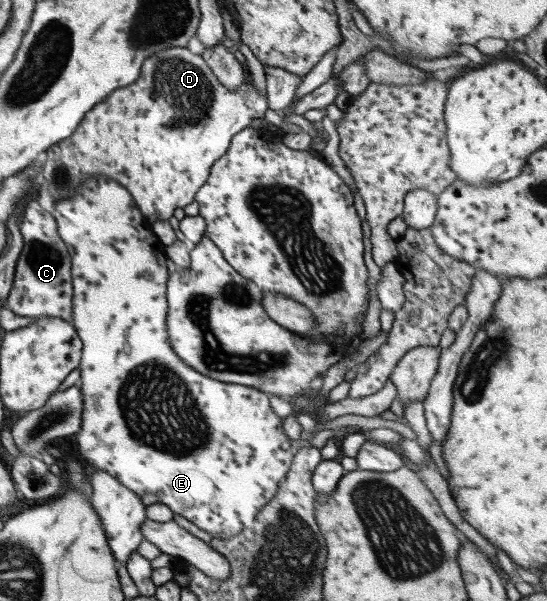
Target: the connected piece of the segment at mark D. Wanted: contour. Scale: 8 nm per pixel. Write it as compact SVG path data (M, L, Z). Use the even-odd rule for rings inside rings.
M166 48L146 57L141 65L140 73L134 82L123 88L116 88L112 93L109 93L101 102L94 105L90 111L84 114L84 117L77 123L77 128L65 139L60 140L55 145L52 145L46 150L46 161L41 167L41 174L44 181L48 182L48 193L52 196L53 203L61 200L64 197L71 196L73 189L78 185L82 185L84 181L88 181L90 177L108 177L110 181L122 185L134 200L134 205L138 207L139 213L147 219L149 225L154 221L167 221L173 215L173 211L178 208L184 208L193 200L194 194L207 179L209 168L224 155L228 150L229 141L232 135L238 133L249 125L254 118L262 118L266 113L268 102L263 95L257 92L252 81L240 84L235 90L226 89L211 72L211 69L206 65L200 54L191 53L184 48Z

